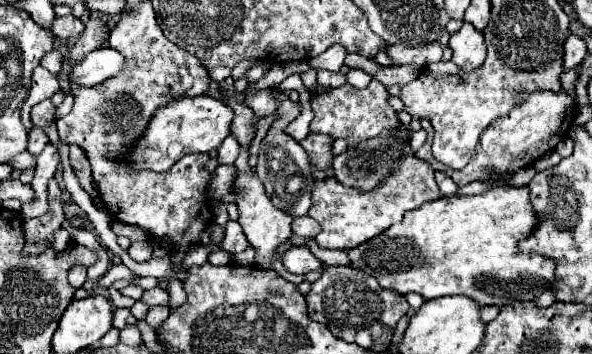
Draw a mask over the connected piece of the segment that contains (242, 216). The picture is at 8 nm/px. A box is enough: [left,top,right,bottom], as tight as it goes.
[231,171,293,271]

